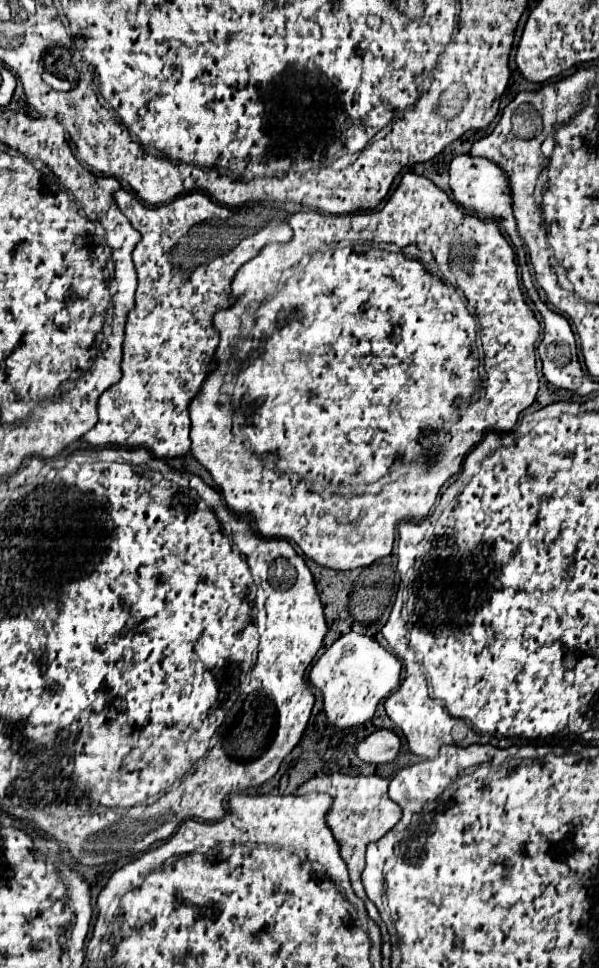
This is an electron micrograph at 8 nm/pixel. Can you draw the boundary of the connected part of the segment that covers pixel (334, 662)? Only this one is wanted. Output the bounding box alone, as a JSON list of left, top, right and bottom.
[310,632,400,728]

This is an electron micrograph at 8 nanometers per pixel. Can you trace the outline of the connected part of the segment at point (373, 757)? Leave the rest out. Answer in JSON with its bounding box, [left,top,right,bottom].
[356,730,400,764]

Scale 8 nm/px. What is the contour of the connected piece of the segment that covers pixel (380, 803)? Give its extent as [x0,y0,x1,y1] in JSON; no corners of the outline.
[294,774,402,926]

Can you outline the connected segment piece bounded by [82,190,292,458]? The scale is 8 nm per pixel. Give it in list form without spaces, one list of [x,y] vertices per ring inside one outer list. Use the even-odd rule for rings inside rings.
[[[126,190],[114,192],[114,200],[132,226],[142,234],[142,240],[132,252],[132,260],[138,272],[136,304],[126,316],[126,338],[122,358],[122,380],[110,386],[98,400],[98,422],[82,436],[82,442],[90,446],[142,446],[156,458],[180,458],[190,452],[190,416],[188,406],[198,396],[202,382],[214,370],[214,352],[220,340],[218,330],[212,324],[212,316],[218,310],[230,308],[236,298],[230,284],[242,264],[258,256],[258,252],[270,242],[290,242],[292,228],[288,224],[288,212],[274,206],[258,208],[226,208],[210,200],[202,192],[192,192],[176,198],[170,204],[148,206]]]

